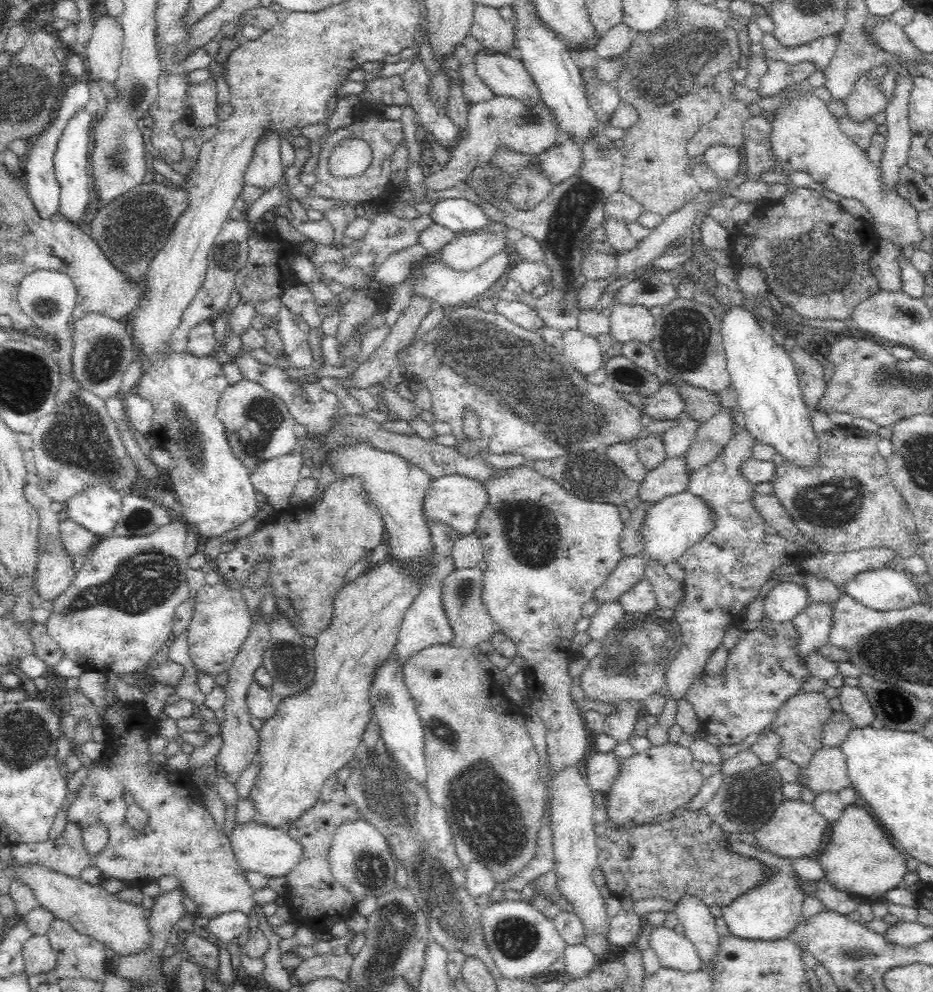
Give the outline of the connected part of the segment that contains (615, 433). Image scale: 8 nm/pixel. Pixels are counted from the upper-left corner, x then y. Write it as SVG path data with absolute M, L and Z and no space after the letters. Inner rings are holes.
M461 306L448 309L435 329L430 330L427 335L421 336L414 346L405 347L404 350L400 352L400 356L397 357L398 362L402 361L402 363L406 363L406 378L409 382L414 380L414 376L418 376L418 380L424 380L424 384L428 386L431 394L430 410L433 412L435 420L450 424L450 435L452 435L457 442L462 442L450 447L456 449L460 455L486 458L488 454L520 454L524 460L530 462L564 456L567 452L603 451L611 444L628 443L647 433L644 424L648 423L651 419L649 416L645 416L641 408L628 402L628 399L624 398L621 393L612 388L612 386L608 386L607 384L595 385L586 381L584 375L570 365L566 361L566 358L555 350L553 344L546 343L536 330L526 331L525 328L518 327L517 324L512 322L508 322L508 332L506 332L506 330L496 330L496 328L492 328L488 323L484 322L484 319L478 320L476 312L480 314L480 309L476 310L476 307L462 308ZM468 410L472 410L473 414L477 415L478 430L481 432L478 442L474 444L467 444L464 441L463 415L466 414Z

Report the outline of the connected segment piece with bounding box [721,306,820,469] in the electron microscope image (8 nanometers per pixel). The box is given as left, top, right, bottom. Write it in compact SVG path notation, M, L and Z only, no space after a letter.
M732 306L732 310L726 310L726 314L723 315L721 335L727 355L727 371L731 378L731 388L737 394L737 406L741 416L744 416L742 427L756 439L756 442L772 445L784 461L792 461L800 468L808 469L818 459L820 441L813 429L811 410L804 402L796 367L791 362L788 352L764 332L754 315L743 306Z

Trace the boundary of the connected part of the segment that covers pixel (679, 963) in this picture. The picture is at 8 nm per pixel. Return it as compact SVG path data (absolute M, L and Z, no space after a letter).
M665 924L651 928L649 945L658 955L662 967L682 972L696 972L700 969L700 957L695 945L688 937L677 934Z

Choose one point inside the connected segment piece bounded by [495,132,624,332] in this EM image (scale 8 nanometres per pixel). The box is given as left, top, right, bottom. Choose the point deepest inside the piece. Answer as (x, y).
(561, 224)

